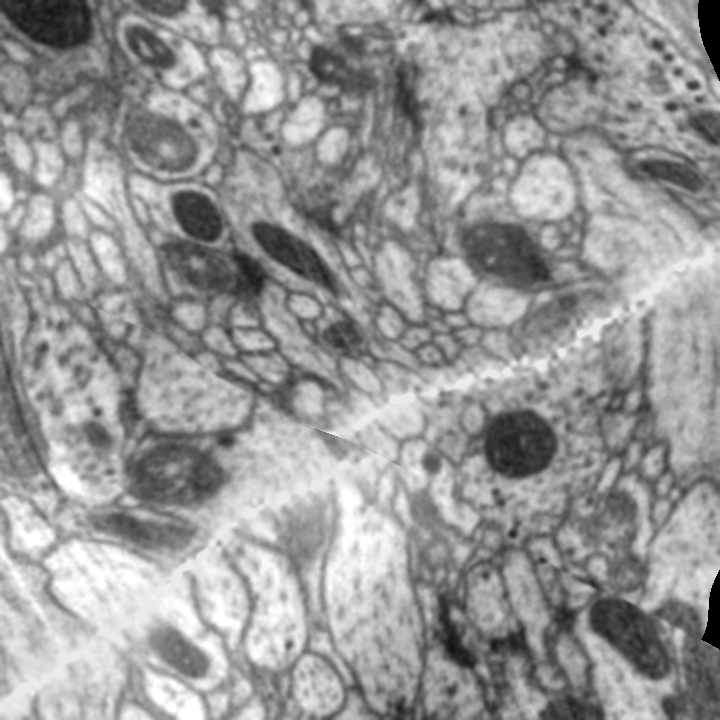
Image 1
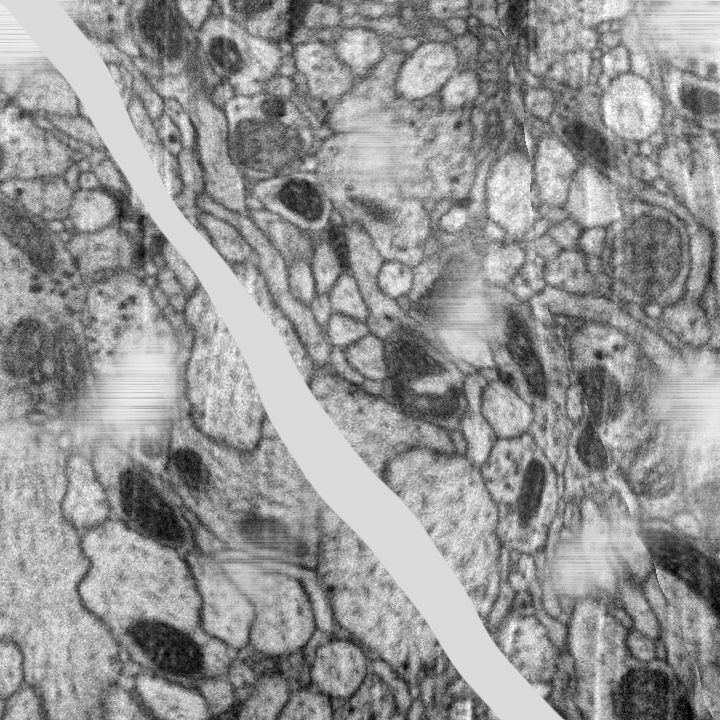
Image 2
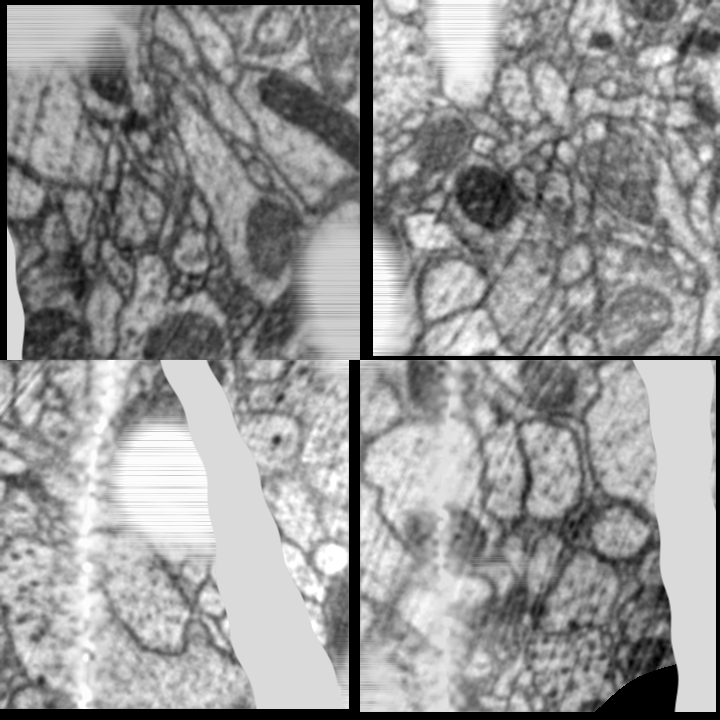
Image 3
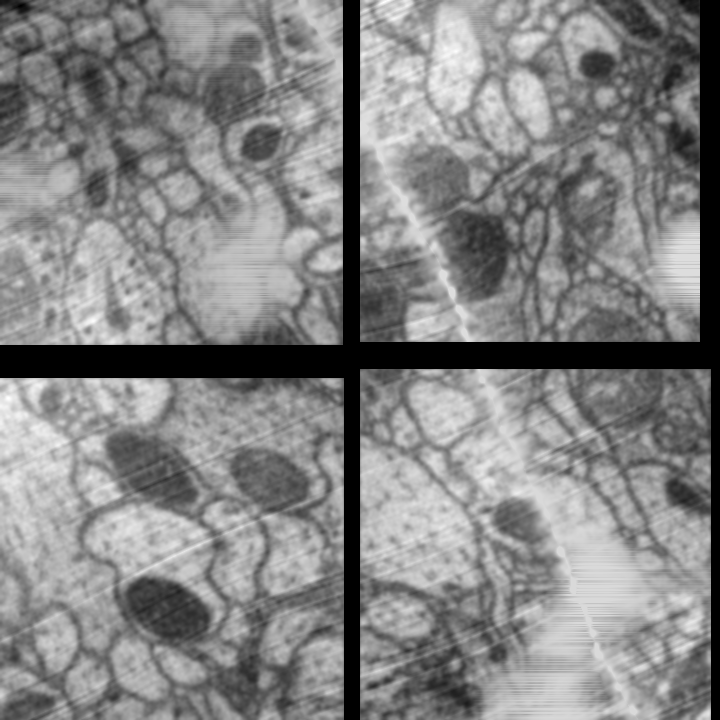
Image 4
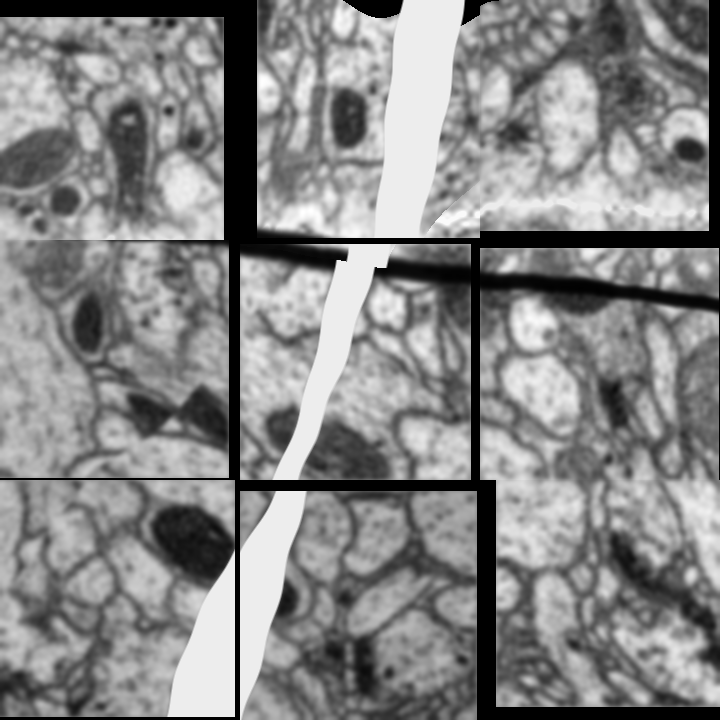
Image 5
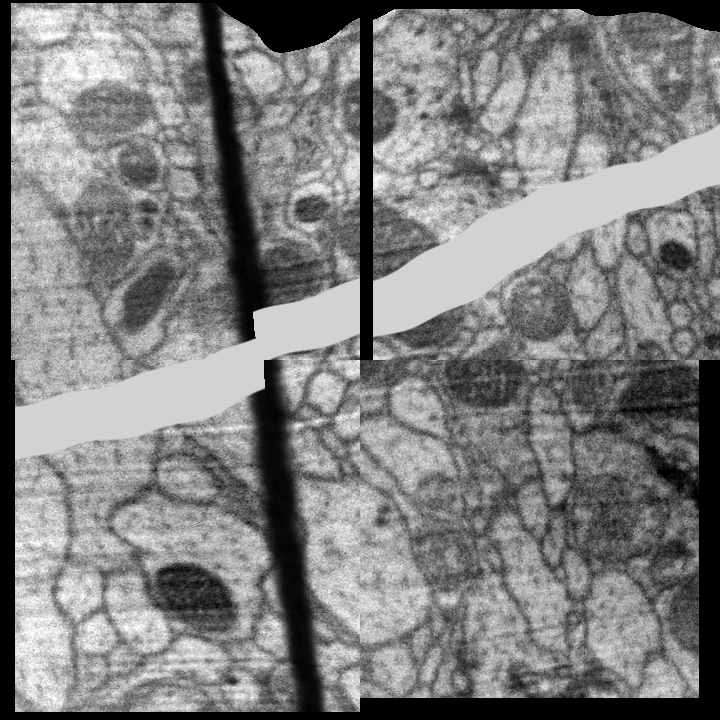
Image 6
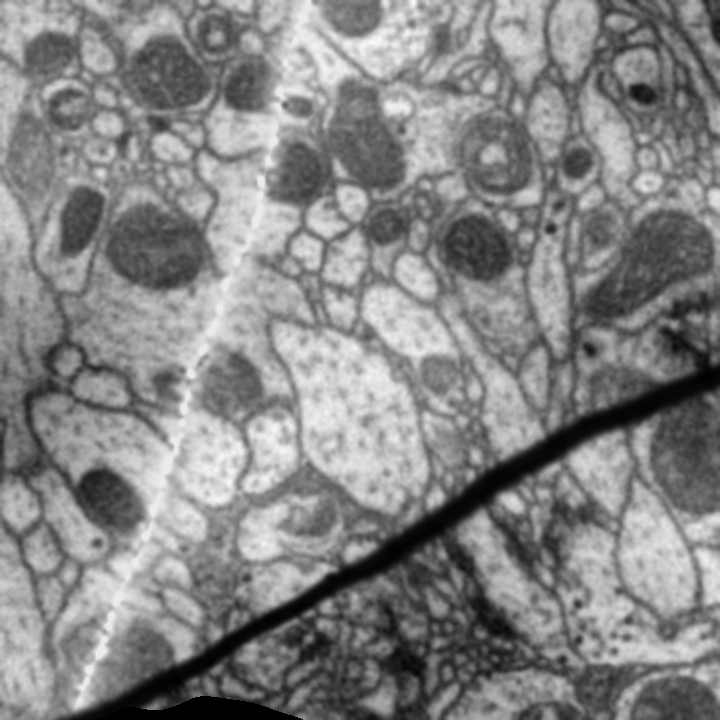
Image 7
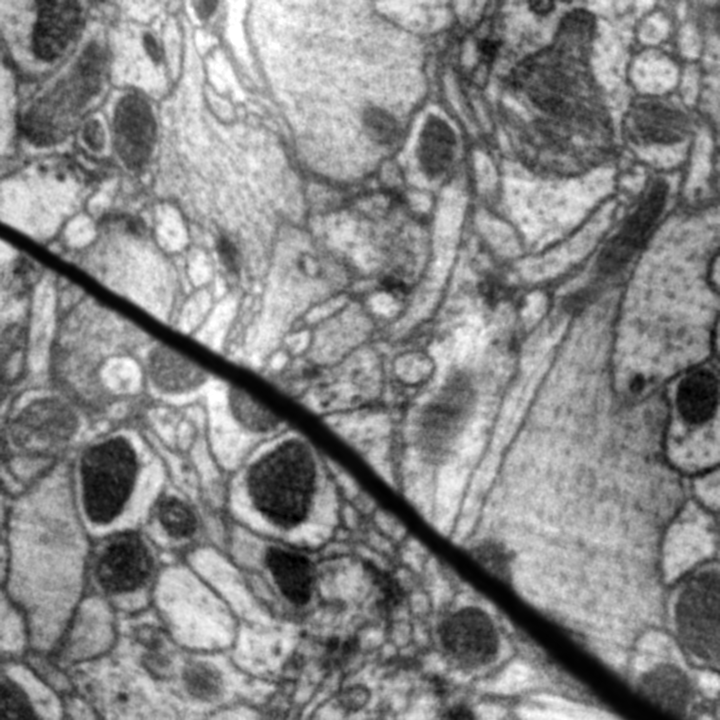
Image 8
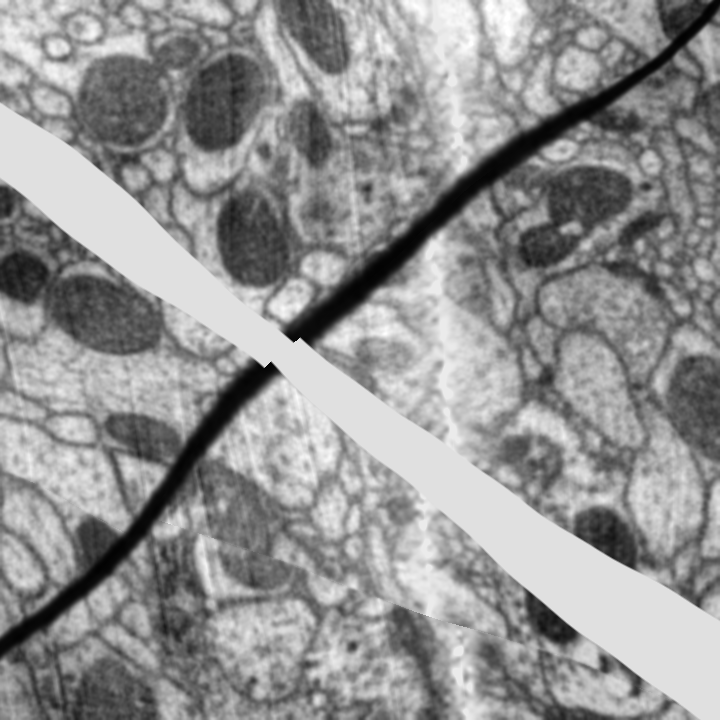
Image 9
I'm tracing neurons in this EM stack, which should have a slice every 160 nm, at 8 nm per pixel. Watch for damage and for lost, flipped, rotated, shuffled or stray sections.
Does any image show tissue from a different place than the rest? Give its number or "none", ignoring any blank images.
8

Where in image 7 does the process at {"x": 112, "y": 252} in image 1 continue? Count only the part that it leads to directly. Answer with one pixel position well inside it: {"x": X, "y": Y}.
{"x": 256, "y": 99}

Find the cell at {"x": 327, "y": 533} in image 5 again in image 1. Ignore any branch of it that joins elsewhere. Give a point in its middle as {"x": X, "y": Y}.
{"x": 226, "y": 602}

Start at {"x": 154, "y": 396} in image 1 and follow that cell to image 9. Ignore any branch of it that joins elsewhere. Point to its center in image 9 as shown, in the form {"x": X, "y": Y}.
{"x": 241, "y": 258}

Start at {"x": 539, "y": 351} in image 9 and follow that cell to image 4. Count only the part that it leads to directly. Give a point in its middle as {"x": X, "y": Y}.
{"x": 611, "y": 480}

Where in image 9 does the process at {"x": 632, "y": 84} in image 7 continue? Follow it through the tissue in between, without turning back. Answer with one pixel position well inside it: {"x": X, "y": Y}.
{"x": 579, "y": 71}

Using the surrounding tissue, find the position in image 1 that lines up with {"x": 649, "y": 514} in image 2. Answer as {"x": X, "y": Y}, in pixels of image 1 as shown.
{"x": 561, "y": 548}

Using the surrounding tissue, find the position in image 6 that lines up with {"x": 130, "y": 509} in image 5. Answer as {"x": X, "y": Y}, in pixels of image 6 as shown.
{"x": 137, "y": 579}

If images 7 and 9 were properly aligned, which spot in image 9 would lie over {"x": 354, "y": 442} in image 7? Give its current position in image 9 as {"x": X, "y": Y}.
{"x": 258, "y": 450}

